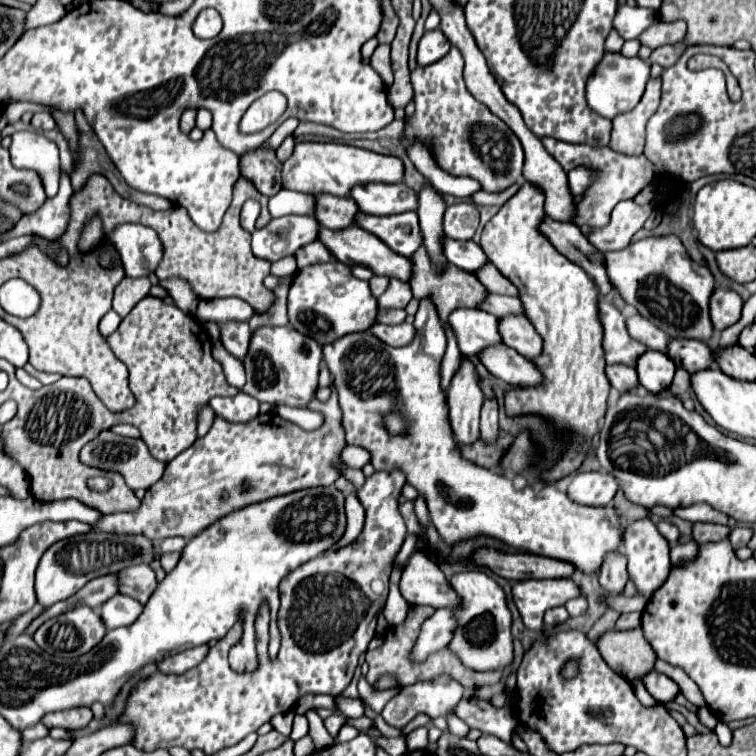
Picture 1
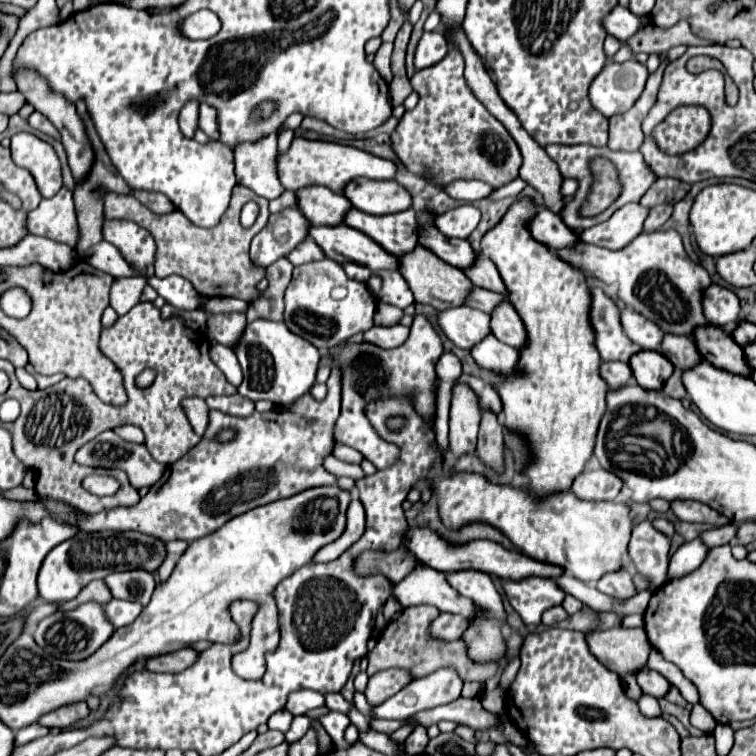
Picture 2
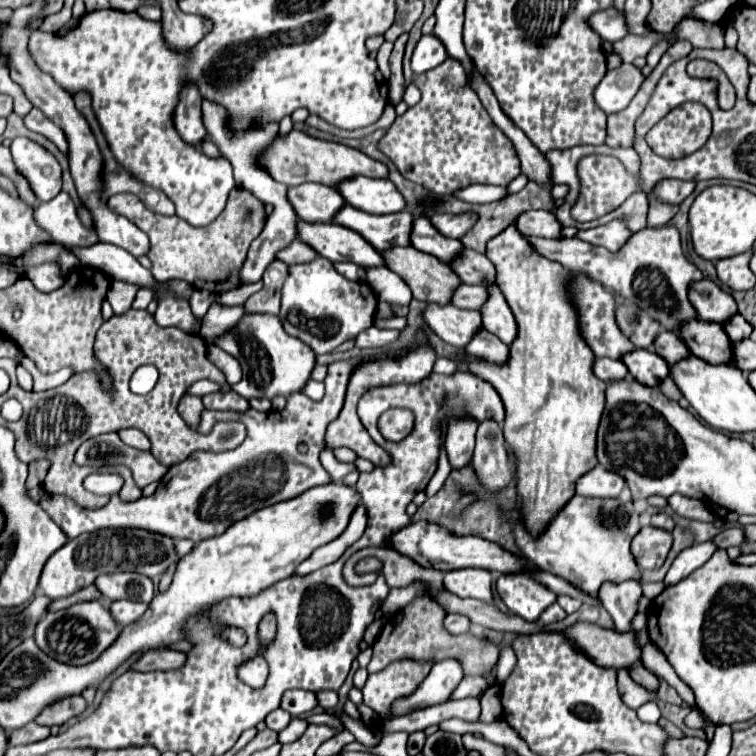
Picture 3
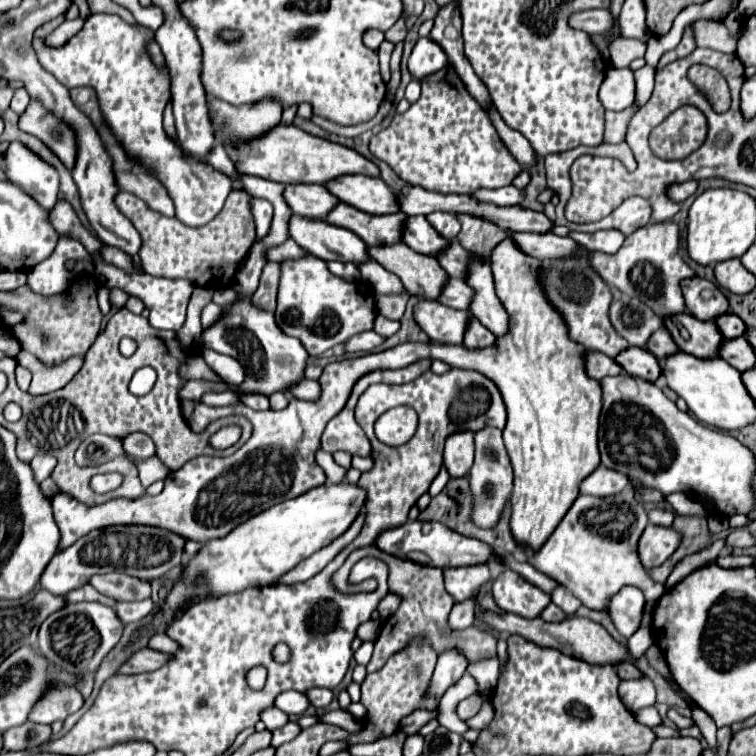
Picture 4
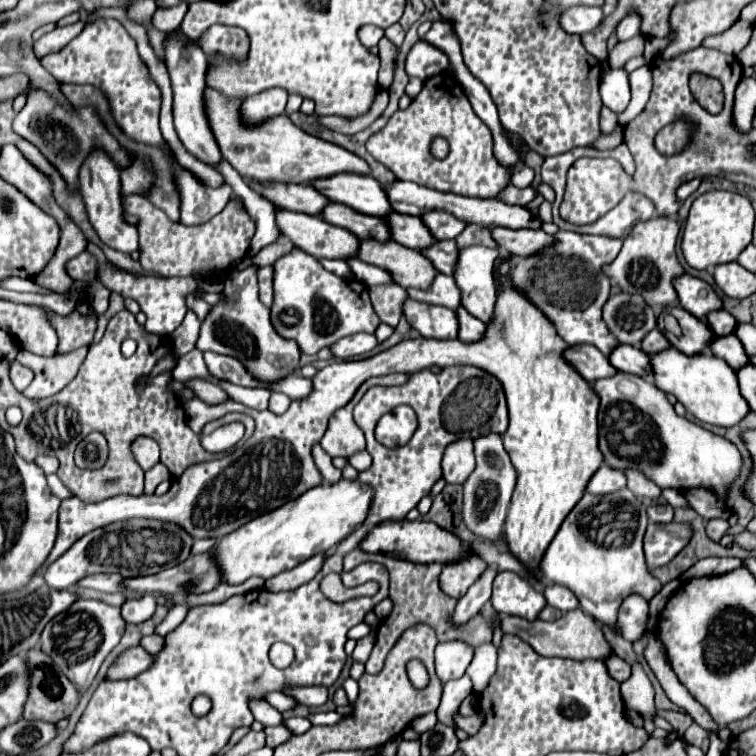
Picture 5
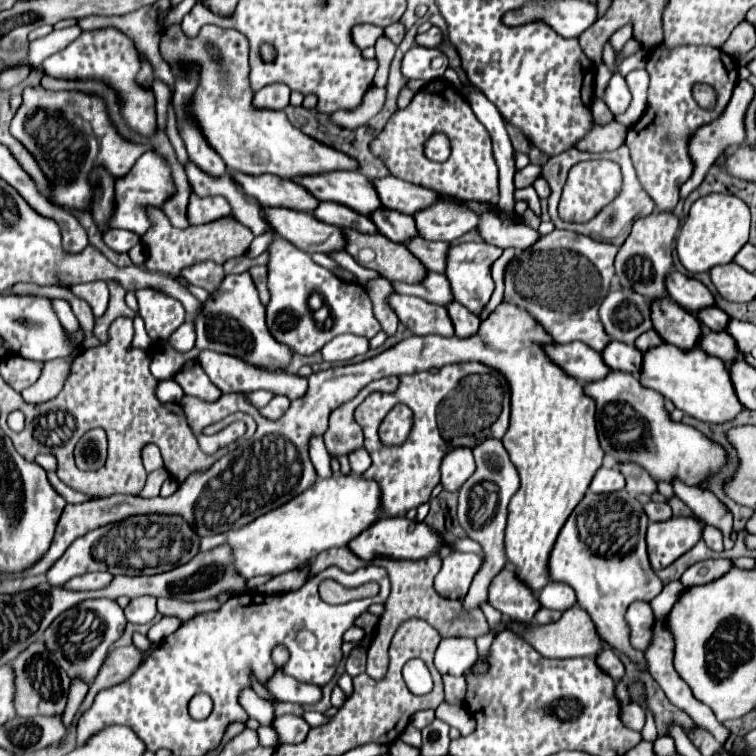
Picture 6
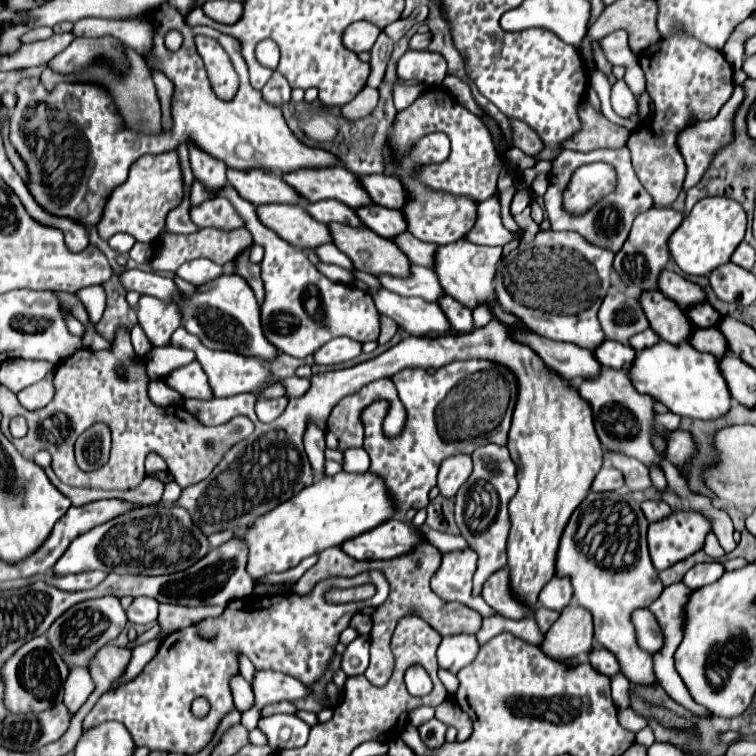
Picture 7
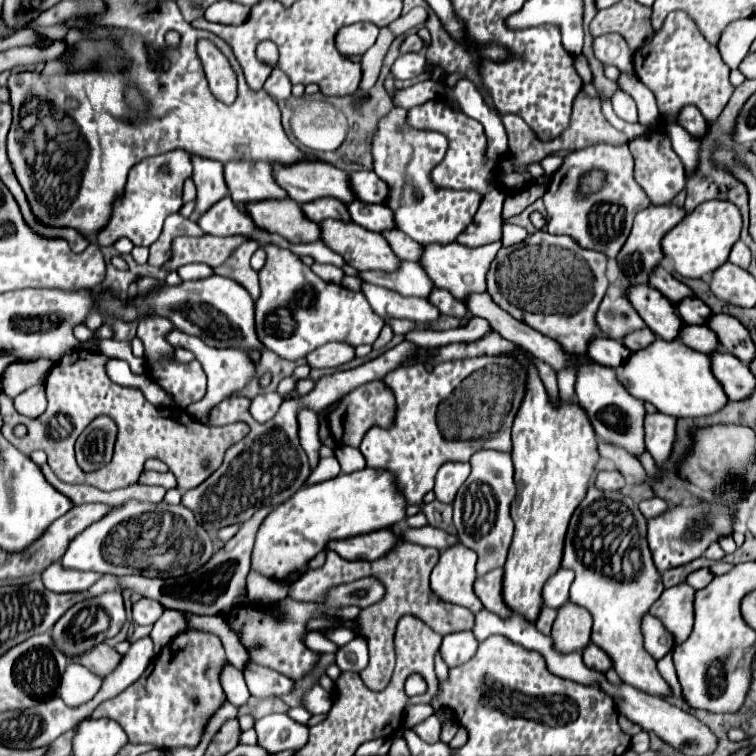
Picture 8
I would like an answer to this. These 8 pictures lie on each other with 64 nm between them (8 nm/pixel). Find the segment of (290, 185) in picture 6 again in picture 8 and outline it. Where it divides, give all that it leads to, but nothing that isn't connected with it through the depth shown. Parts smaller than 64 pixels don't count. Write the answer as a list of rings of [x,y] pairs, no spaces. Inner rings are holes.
[[[228,162],[224,178],[234,202],[260,202],[288,198],[284,188],[276,184],[274,168],[268,162]]]

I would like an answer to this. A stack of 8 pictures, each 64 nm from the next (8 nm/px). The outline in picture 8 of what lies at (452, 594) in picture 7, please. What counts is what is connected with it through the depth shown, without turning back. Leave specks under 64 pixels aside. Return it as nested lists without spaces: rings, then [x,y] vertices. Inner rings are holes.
[[[456,544],[444,550],[430,576],[432,590],[442,600],[466,606],[473,613],[484,610],[472,588],[476,580],[474,566],[476,566],[476,552],[472,552],[464,544]]]

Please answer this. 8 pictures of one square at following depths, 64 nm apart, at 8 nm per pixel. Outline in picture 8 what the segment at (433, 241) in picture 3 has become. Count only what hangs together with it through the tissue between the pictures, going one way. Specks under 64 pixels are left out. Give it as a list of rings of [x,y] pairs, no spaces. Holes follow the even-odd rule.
[[[354,200],[348,204],[348,212],[352,216],[352,222],[372,232],[382,234],[386,228],[396,228],[396,222],[392,220],[392,210],[384,208],[382,204],[364,204],[362,200]]]

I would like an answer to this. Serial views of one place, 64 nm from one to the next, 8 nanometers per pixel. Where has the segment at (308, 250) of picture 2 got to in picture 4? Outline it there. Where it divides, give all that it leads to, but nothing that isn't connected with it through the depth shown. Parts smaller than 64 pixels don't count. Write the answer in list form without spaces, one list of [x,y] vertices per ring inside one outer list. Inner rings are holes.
[[[292,238],[286,240],[284,244],[268,250],[268,260],[274,260],[274,262],[282,262],[282,260],[296,260],[300,256],[306,256],[308,252],[304,252],[304,248],[300,248]]]

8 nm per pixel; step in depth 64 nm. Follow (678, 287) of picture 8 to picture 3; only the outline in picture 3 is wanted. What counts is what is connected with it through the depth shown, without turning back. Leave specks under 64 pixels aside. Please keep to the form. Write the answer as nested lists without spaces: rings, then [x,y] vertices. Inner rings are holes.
[[[700,280],[690,286],[690,302],[694,304],[698,318],[706,322],[726,324],[736,312],[736,300],[712,280]]]

